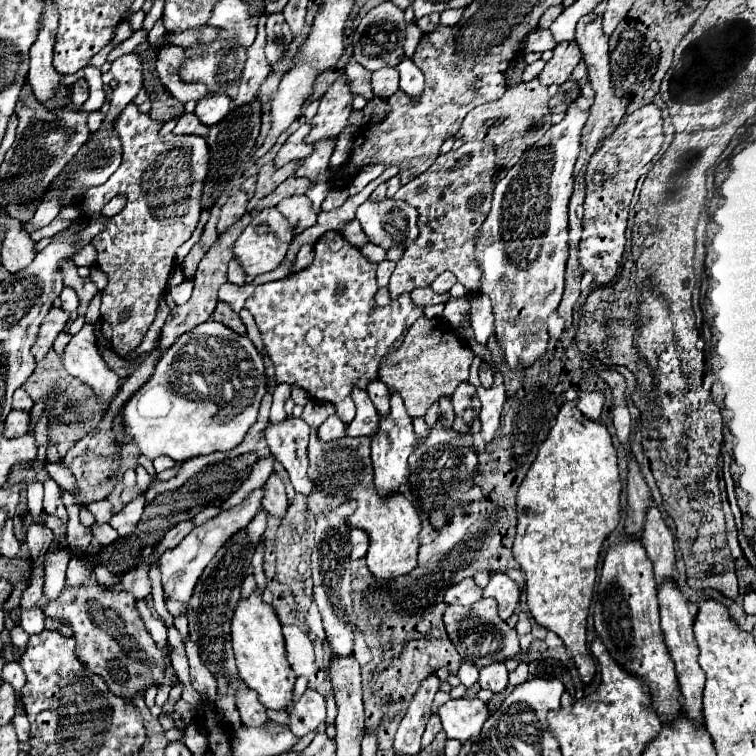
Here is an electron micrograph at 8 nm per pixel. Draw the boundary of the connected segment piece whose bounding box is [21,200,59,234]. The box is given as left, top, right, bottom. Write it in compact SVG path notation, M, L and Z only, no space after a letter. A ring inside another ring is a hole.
M49 200L49 202L39 204L39 208L37 208L35 214L33 214L33 218L31 218L27 224L21 224L21 226L25 228L25 232L31 234L31 232L35 232L35 230L47 226L57 214L59 214L59 202L57 202L57 200Z

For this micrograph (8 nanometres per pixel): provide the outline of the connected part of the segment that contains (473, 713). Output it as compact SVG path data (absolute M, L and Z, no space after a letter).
M459 698L443 704L439 718L443 722L443 730L447 732L447 738L467 742L479 736L485 720L489 718L489 710L487 704L479 698Z

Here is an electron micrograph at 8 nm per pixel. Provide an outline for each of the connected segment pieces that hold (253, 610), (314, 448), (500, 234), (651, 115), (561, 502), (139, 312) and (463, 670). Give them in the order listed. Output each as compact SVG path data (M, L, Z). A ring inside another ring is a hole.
M255 590L251 598L239 600L237 612L231 622L231 638L233 638L233 650L235 650L239 676L245 680L249 688L253 688L259 694L261 704L271 710L285 710L289 704L293 704L295 672L291 670L285 656L285 640L281 632L281 622L275 610L263 602L259 590Z
M315 430L311 432L311 442L309 442L309 478L315 482L315 490L309 496L309 510L313 514L319 512L331 512L337 506L341 506L341 494L349 494L351 498L357 500L357 510L353 516L349 516L349 524L353 528L363 528L369 538L371 538L371 546L367 552L367 566L371 570L371 574L379 580L395 580L397 576L405 576L409 574L415 566L417 566L417 552L419 552L419 532L421 532L421 520L417 516L415 506L401 494L389 496L389 498L381 498L373 486L373 466L371 466L371 458L369 458L369 448L371 448L371 440L369 438L341 438L341 446L327 446L325 442L321 442L315 436Z
M577 102L569 104L565 118L553 124L551 130L531 146L521 160L507 172L503 180L497 182L493 192L491 212L481 226L477 236L477 260L483 272L479 292L489 296L495 314L495 336L505 352L509 368L529 366L545 354L547 348L547 318L559 306L563 284L565 284L565 264L569 254L569 224L567 224L567 204L573 192L573 166L579 156L579 138L587 120L587 110L577 108Z
M647 104L627 116L627 122L615 128L613 136L603 140L603 146L593 154L587 166L587 198L583 218L583 238L579 244L579 260L583 270L593 270L597 284L609 284L619 270L625 252L625 230L629 204L641 176L641 168L653 160L663 144L663 120L655 104Z
M577 402L563 404L563 408L557 414L557 424L551 428L547 440L541 444L537 460L529 468L529 472L527 472L527 476L525 476L521 488L519 488L519 494L517 494L517 518L519 518L519 524L517 524L515 544L513 544L513 556L515 556L517 564L521 566L521 570L525 572L525 578L527 578L529 612L533 614L533 618L535 618L535 622L539 626L555 632L563 640L563 644L567 646L567 650L571 652L571 656L575 660L575 666L579 670L579 676L581 676L583 684L591 684L591 680L595 676L595 662L591 658L591 652L587 652L587 636L585 636L587 634L587 616L589 616L589 606L591 606L591 598L593 598L593 588L595 588L595 578L597 578L597 562L599 562L599 554L601 554L603 542L617 528L619 518L621 518L621 480L619 480L619 468L617 468L617 452L615 452L615 448L611 444L611 436L609 436L607 428L601 422L587 420L579 412Z
M127 104L115 120L115 132L123 142L123 162L105 184L87 190L77 204L81 218L97 220L101 208L119 194L127 196L127 204L119 216L107 220L107 228L93 238L97 248L97 266L107 274L109 284L103 290L101 316L113 326L113 348L119 356L135 350L155 320L161 294L175 266L177 248L187 242L199 224L201 196L205 176L209 172L209 146L201 136L159 138L161 122L141 114L135 104ZM129 310L129 318L121 322L121 312Z
M463 662L463 664L461 664L461 668L459 668L459 672L457 672L457 676L459 676L461 684L469 688L469 686L473 686L473 684L477 682L477 678L479 678L479 668L477 668L475 664Z

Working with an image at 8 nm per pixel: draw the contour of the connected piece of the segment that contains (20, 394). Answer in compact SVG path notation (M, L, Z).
M19 388L19 390L15 392L15 396L13 396L13 408L25 410L25 412L29 412L29 410L33 408L33 400L31 400L31 396L29 396L23 388Z

